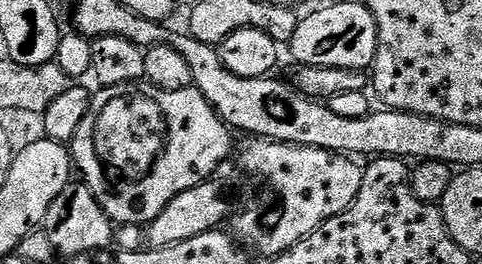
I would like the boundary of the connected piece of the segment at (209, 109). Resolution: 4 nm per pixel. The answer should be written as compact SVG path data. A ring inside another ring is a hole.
M136 83L134 85L108 85L100 88L91 98L89 103L89 111L85 115L85 119L81 119L81 127L77 127L77 135L69 143L71 151L71 160L74 168L81 176L82 184L97 199L97 203L101 207L101 211L105 211L105 215L116 226L121 225L150 225L153 219L157 219L157 215L161 215L161 211L170 201L177 199L177 195L181 195L181 191L189 191L189 187L197 187L203 181L212 180L216 176L215 173L223 165L223 160L231 153L231 136L232 130L221 118L215 114L215 108L211 106L205 99L205 95L201 95L198 89L192 87L185 91L161 91L156 85L146 83Z

